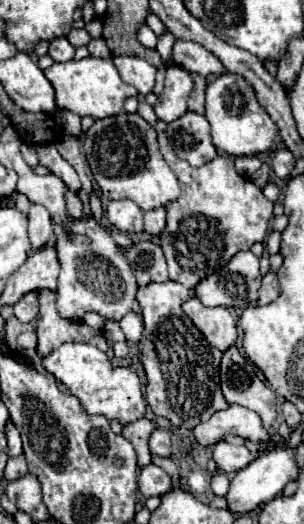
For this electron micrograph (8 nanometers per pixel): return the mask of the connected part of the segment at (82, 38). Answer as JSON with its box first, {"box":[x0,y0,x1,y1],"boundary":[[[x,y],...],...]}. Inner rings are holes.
{"box":[66,29,90,47],"boundary":[[[72,29],[72,31],[66,35],[66,39],[68,39],[74,47],[82,47],[82,45],[88,45],[90,35],[88,35],[86,29]]]}

